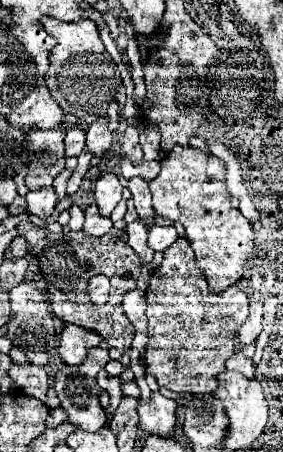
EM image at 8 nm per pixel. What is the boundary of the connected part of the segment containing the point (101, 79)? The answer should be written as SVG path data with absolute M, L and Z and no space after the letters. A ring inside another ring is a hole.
M43 18L43 28L57 40L55 50L51 50L49 76L45 78L55 102L59 102L65 112L75 114L85 124L95 122L95 118L107 116L107 108L121 86L121 76L117 64L107 54L101 42L97 24L93 20L59 22L55 18Z

